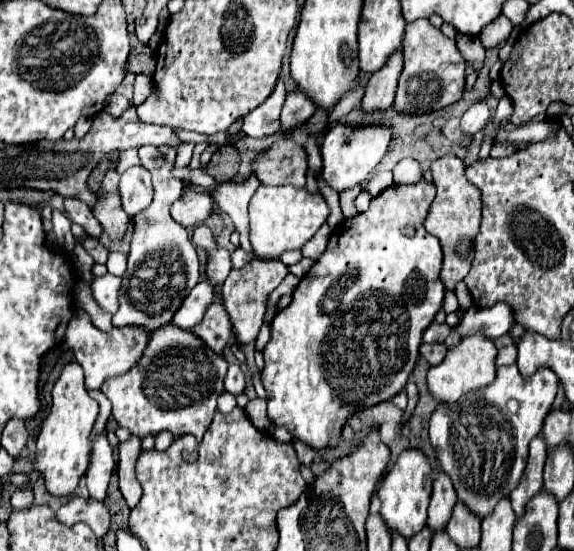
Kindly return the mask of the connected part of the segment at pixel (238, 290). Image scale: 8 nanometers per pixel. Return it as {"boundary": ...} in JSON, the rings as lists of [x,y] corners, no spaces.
{"boundary":[[[252,259],[246,263],[242,269],[232,269],[228,279],[222,285],[222,297],[226,311],[232,321],[232,331],[234,331],[234,345],[242,347],[246,343],[256,341],[256,335],[262,327],[264,313],[268,307],[268,297],[270,293],[282,283],[282,279],[288,275],[288,267],[280,261],[262,261],[262,259]]]}

